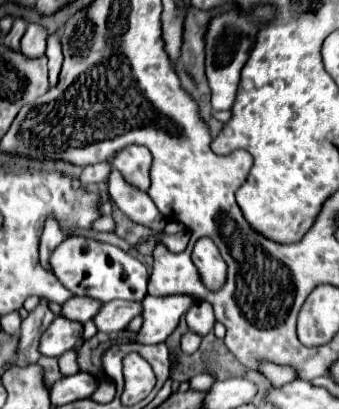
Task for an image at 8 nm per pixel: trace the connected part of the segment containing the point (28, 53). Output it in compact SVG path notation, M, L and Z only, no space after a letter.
M28 25L20 42L20 51L24 57L42 57L46 51L46 29L40 25Z

